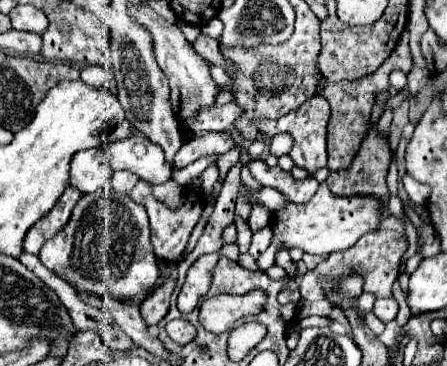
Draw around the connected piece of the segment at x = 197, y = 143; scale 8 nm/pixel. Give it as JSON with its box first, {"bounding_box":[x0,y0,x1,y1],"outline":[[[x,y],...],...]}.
{"bounding_box":[173,132,235,168],"outline":[[[207,132],[195,140],[187,140],[185,146],[179,150],[179,154],[175,156],[173,166],[175,168],[185,168],[187,164],[191,164],[191,160],[203,156],[203,154],[225,154],[227,150],[231,150],[235,146],[233,136],[229,132]]]}

